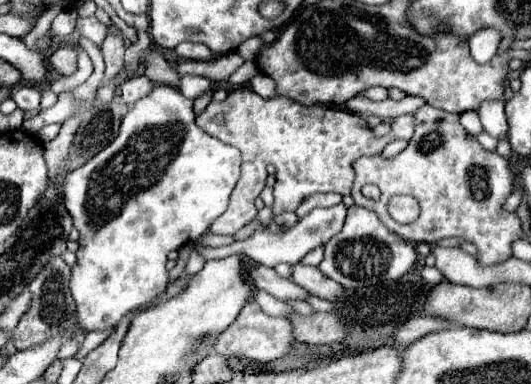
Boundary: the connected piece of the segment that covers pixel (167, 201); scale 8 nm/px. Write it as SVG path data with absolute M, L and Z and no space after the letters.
M155 86L149 96L141 98L139 102L135 102L129 108L127 116L121 122L119 136L105 150L101 150L97 156L93 156L89 162L85 162L77 170L69 172L65 176L65 182L63 182L65 208L69 210L69 214L73 218L73 226L81 234L81 238L79 238L79 250L77 250L77 264L71 270L69 290L73 294L75 304L77 304L77 318L79 318L79 326L83 330L87 330L87 332L91 332L91 330L111 330L111 328L115 328L115 324L119 322L119 318L123 314L127 314L129 310L133 310L137 306L143 306L143 304L155 300L159 294L165 292L165 288L169 284L169 274L167 274L167 268L165 268L167 254L171 250L179 250L181 246L189 244L189 242L195 242L227 210L229 194L231 194L231 190L235 188L235 184L239 180L239 166L241 166L241 154L239 154L239 150L233 148L233 146L229 146L229 144L219 142L217 138L211 138L209 134L205 134L195 124L193 100L185 98L179 88L175 88L175 86Z

